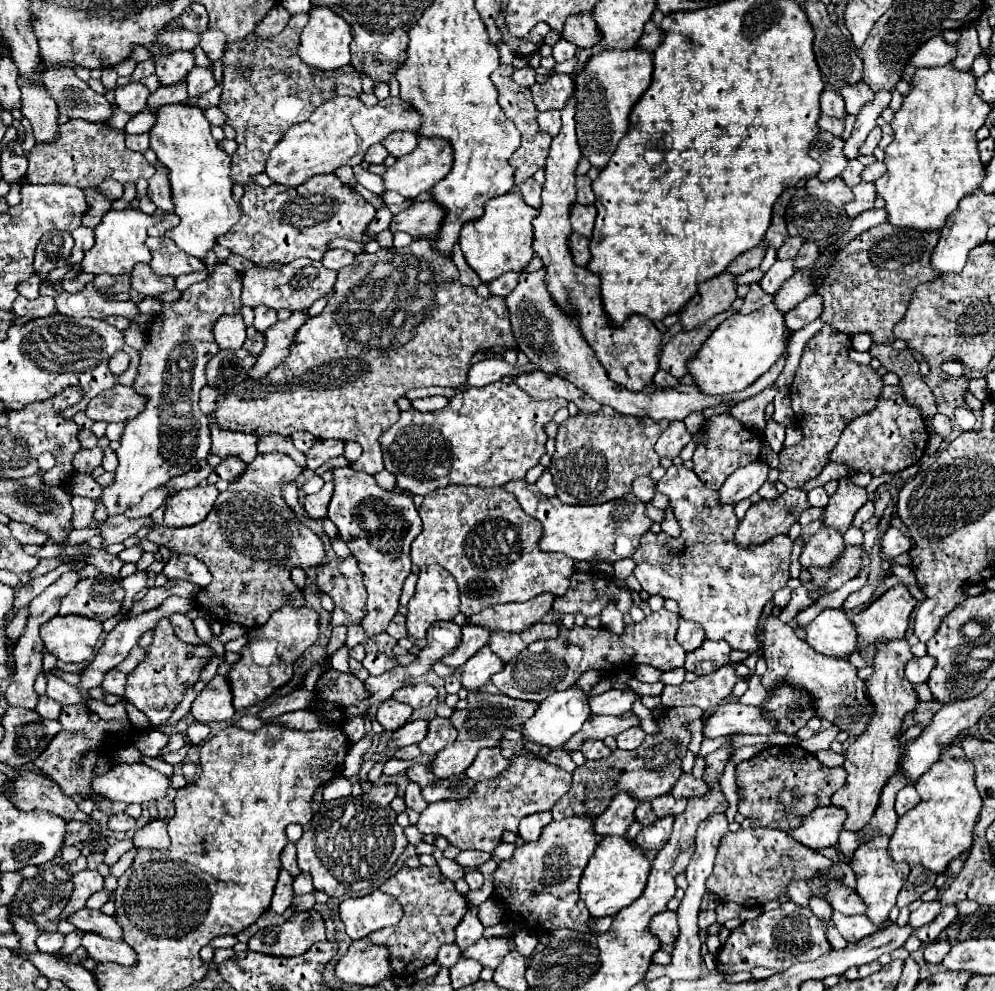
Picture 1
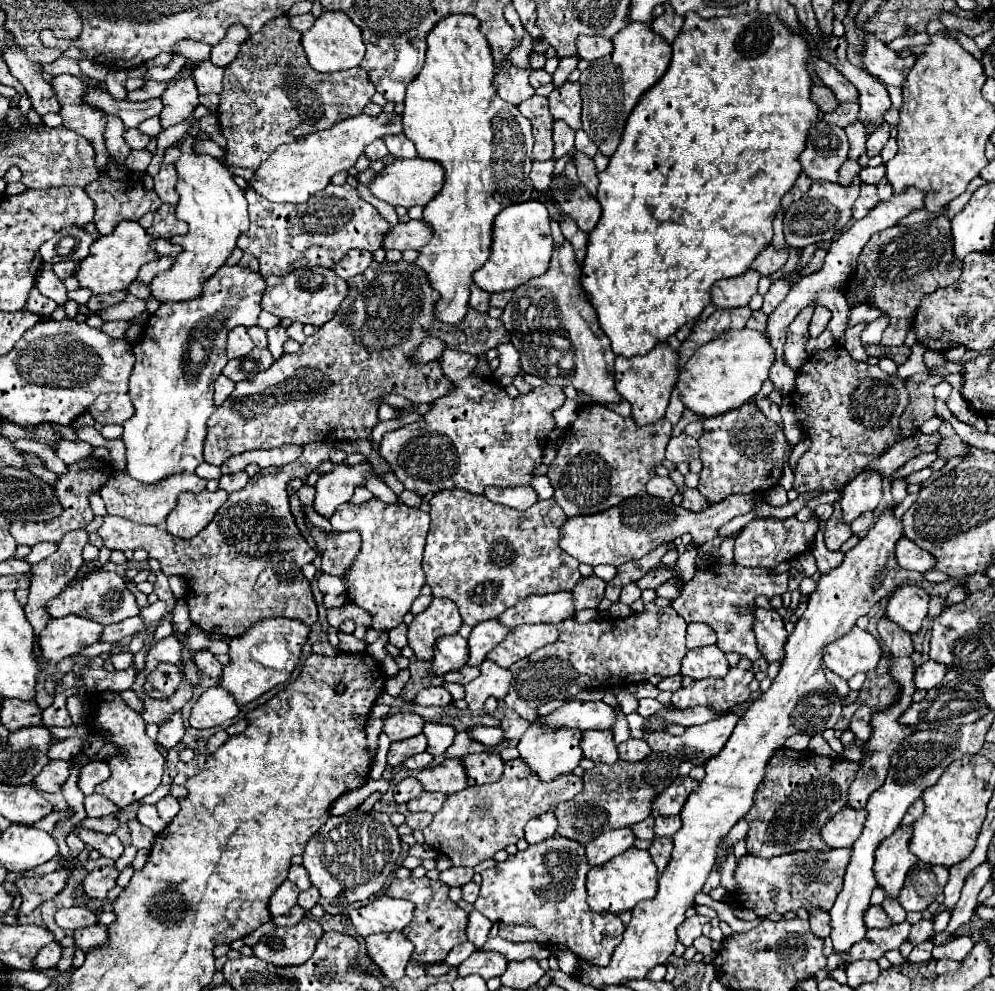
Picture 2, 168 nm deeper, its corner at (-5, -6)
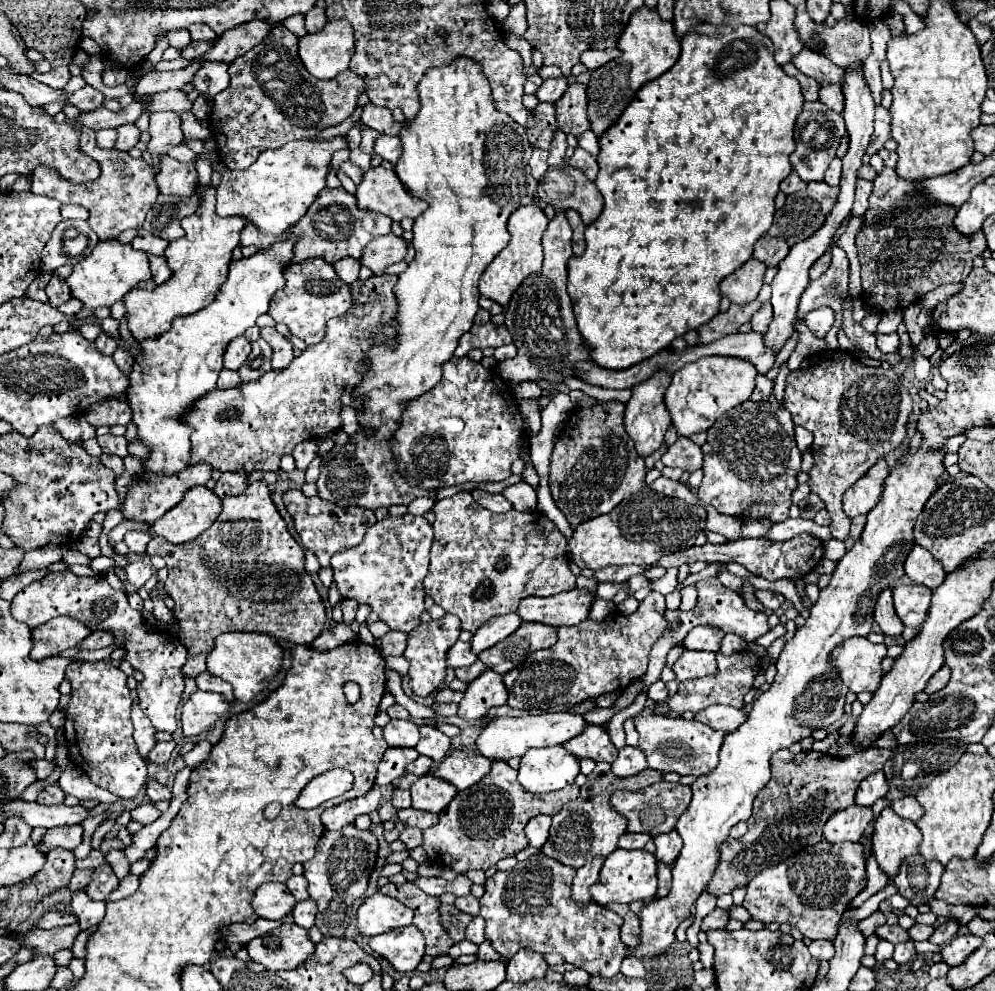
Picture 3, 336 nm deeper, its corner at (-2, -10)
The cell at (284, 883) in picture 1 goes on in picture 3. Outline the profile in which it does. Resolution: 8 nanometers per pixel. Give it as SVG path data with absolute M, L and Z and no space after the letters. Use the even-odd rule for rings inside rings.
M262 883L258 887L252 907L258 917L264 919L282 919L296 905L296 899L290 895L286 883Z

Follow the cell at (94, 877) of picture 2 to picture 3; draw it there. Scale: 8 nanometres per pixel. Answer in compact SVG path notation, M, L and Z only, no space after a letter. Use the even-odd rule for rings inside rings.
M108 863L100 865L98 869L94 869L92 873L92 881L86 887L86 893L90 899L94 901L108 901L108 895L118 887L118 877L114 875L114 871L110 869Z

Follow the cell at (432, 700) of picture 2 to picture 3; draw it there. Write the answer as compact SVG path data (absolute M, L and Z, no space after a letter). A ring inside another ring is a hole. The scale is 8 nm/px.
M440 689L436 693L436 703L460 703L464 697L462 691L452 691L452 689Z

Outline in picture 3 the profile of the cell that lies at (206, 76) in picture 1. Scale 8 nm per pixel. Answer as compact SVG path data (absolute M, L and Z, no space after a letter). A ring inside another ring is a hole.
M206 61L204 67L198 71L194 77L194 89L198 93L206 93L208 97L218 95L230 85L230 75L228 75L228 63L216 63L216 61Z

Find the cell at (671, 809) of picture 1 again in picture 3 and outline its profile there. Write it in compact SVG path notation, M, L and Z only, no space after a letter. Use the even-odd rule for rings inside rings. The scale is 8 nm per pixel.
M670 831L670 833L662 833L658 837L654 837L654 843L656 843L656 857L660 863L672 867L676 857L678 857L678 851L682 849L682 839L676 831Z

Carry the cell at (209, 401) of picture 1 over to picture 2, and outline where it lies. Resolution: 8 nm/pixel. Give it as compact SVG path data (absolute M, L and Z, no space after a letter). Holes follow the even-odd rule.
M221 375L221 377L215 381L215 397L213 397L215 407L221 407L221 403L233 393L233 389L235 389L235 383Z

